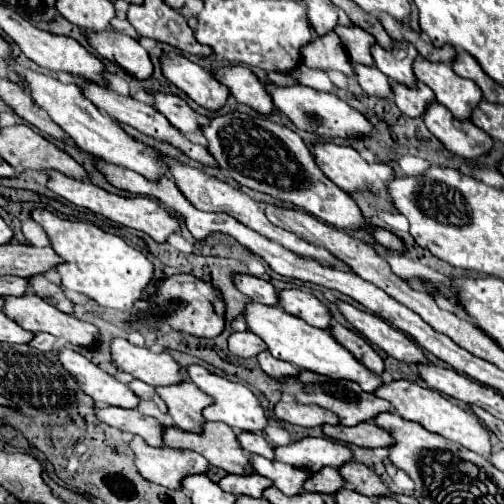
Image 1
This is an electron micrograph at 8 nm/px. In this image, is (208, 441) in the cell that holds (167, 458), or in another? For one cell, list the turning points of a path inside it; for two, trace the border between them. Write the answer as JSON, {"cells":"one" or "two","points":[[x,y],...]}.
{"cells":"two","points":[[164,446],[168,446],[179,450],[190,450],[199,453],[201,456],[204,456],[208,460],[208,463],[211,466]]}

